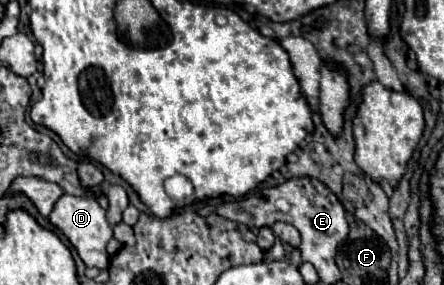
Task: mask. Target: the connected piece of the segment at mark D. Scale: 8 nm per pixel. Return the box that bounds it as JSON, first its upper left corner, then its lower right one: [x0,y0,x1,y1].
[49,194,113,268]

